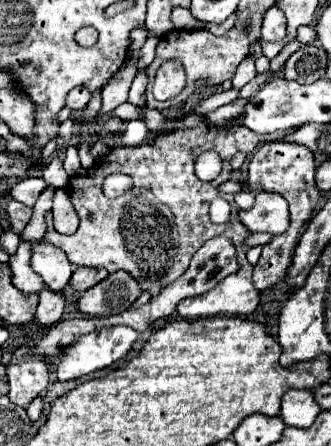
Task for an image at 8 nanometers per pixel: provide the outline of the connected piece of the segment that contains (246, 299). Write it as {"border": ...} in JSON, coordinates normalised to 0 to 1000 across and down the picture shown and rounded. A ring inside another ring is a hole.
{"border":[[[556,256],[535,267],[517,296],[471,300],[459,314],[420,327],[344,327],[314,354],[287,361],[287,377],[245,377],[230,395],[278,397],[278,408],[260,422],[218,417],[211,426],[218,462],[242,484],[242,511],[218,529],[175,525],[163,516],[157,475],[145,473],[145,520],[133,529],[133,543],[193,561],[224,596],[302,596],[326,610],[381,605],[417,628],[435,655],[459,655],[459,664],[471,664],[489,646],[502,646],[562,610],[574,578],[622,538],[659,525],[683,525],[695,529],[695,538],[707,538],[707,552],[719,561],[725,610],[677,623],[640,650],[598,668],[550,673],[550,682],[538,682],[538,704],[544,713],[574,717],[610,709],[628,713],[647,704],[749,709],[785,677],[785,655],[761,637],[761,596],[743,583],[749,556],[737,552],[755,516],[719,493],[725,466],[713,462],[701,439],[689,444],[701,462],[701,484],[683,502],[647,502],[628,484],[628,466],[634,453],[665,435],[659,417],[683,408],[701,390],[695,354],[713,341],[767,341],[773,327],[792,318],[792,305],[755,296],[737,278],[707,274],[677,283],[610,274],[604,283],[568,287],[544,274],[553,260]],[[622,336],[659,341],[677,359],[671,395],[659,395],[647,408],[610,408],[586,390],[586,363]],[[347,388],[396,395],[399,422],[363,444],[332,448],[314,439],[302,419],[320,397]]]}

